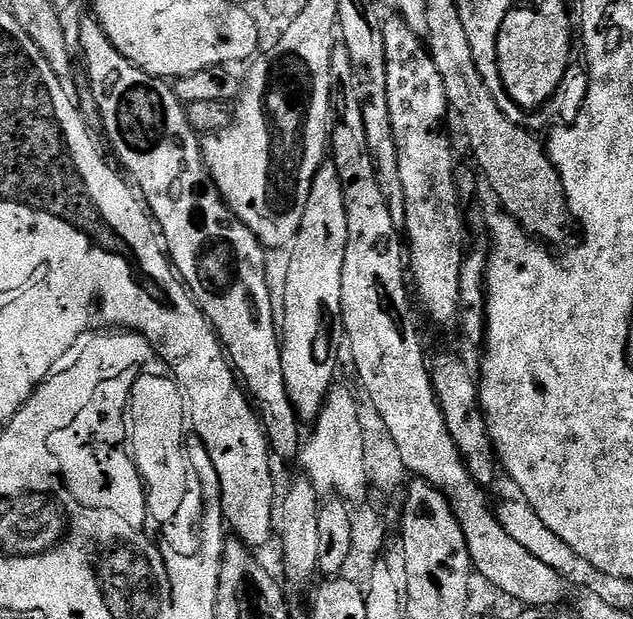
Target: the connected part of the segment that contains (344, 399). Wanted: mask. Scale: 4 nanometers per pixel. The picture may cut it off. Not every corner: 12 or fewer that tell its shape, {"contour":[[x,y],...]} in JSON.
{"contour":[[334,386],[302,446],[321,495],[367,495],[365,423],[356,397]]}

